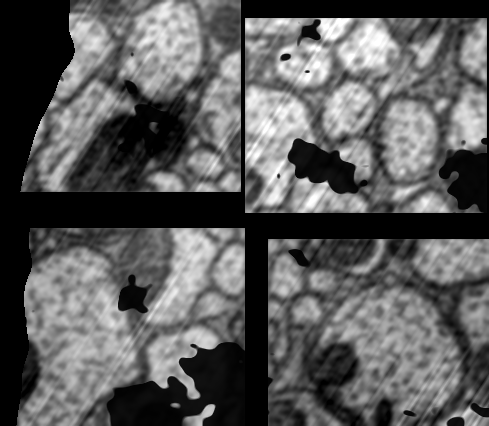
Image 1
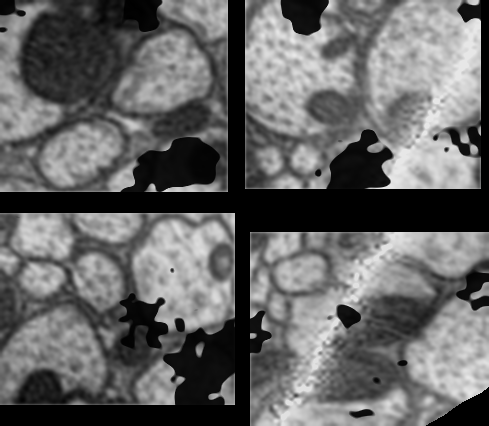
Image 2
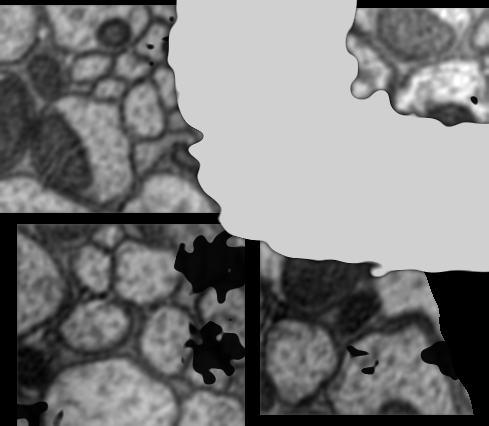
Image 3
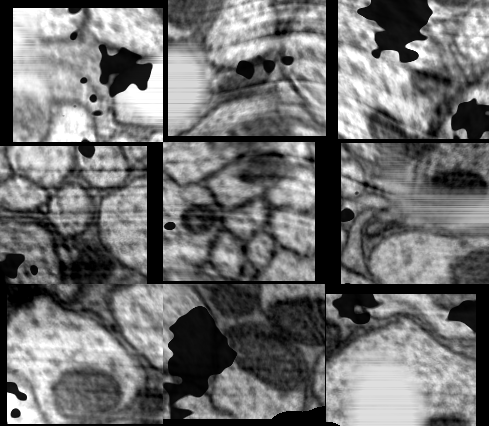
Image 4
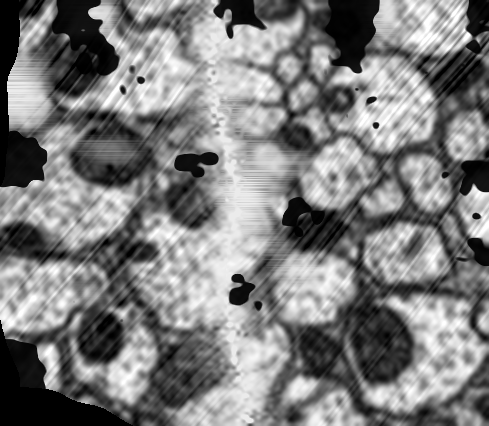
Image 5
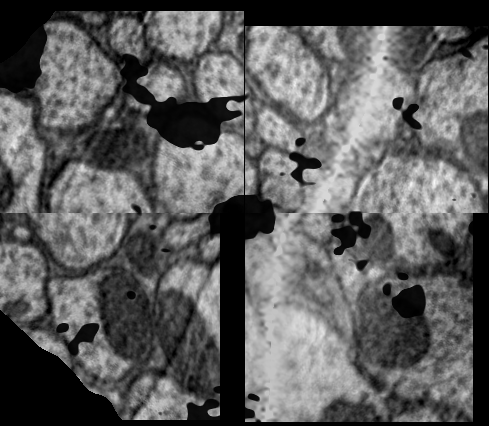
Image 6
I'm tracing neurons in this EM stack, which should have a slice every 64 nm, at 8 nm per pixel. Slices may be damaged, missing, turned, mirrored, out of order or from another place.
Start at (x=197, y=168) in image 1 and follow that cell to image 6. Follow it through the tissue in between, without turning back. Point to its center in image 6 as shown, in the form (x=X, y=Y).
(x=177, y=235)

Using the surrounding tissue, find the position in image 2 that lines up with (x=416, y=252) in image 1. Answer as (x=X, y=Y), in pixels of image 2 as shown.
(x=193, y=100)

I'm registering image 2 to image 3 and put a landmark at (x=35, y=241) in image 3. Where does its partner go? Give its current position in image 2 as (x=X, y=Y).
(x=12, y=334)

